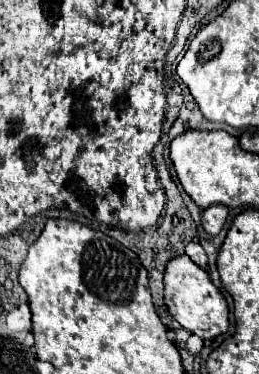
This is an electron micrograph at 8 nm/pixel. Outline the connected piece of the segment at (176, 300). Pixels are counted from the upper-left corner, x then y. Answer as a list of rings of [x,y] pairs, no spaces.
[[[188,255],[174,257],[164,275],[164,301],[170,311],[170,315],[192,335],[198,335],[200,339],[216,339],[218,335],[228,331],[228,305],[224,295],[218,287],[210,281],[208,273],[194,265]]]

